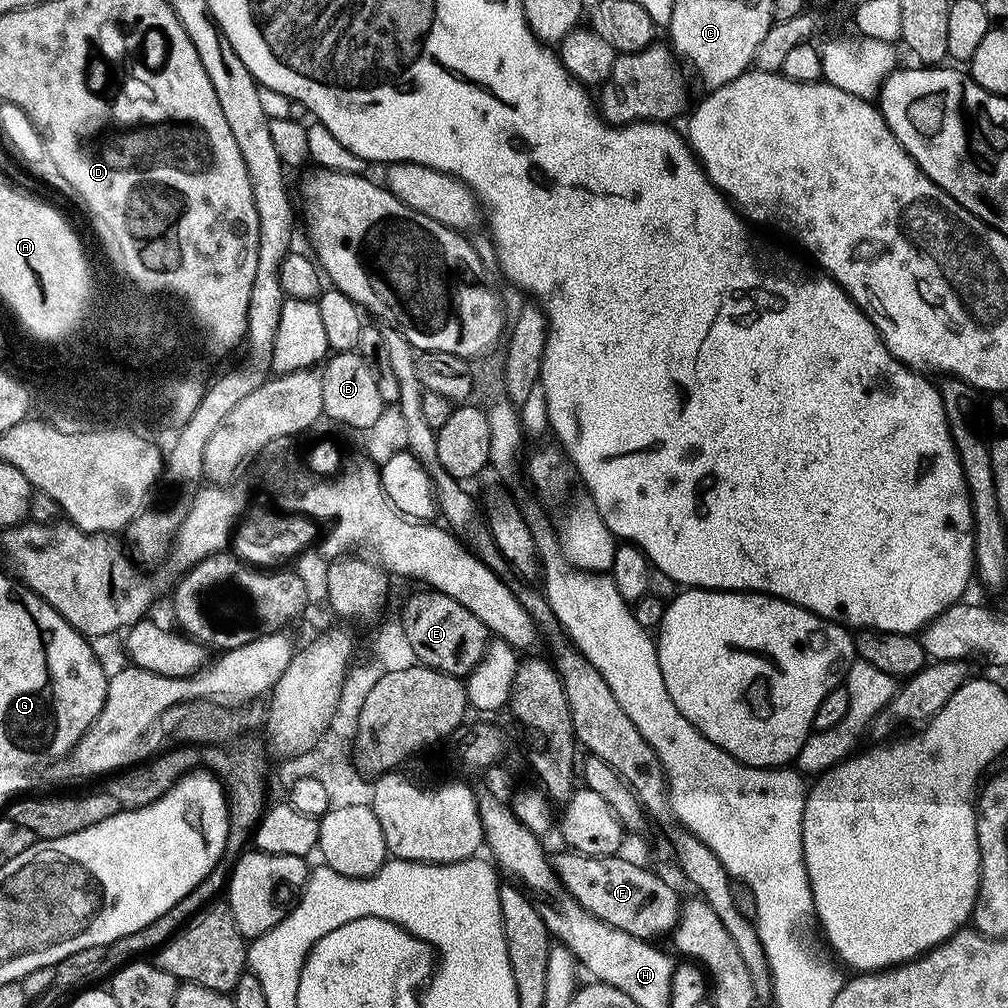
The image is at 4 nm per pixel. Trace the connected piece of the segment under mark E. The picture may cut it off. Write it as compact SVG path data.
M423 591L414 593L398 615L398 621L406 630L407 640L414 646L417 661L446 675L467 677L488 649L490 633L487 626L470 614L462 602L441 592Z

